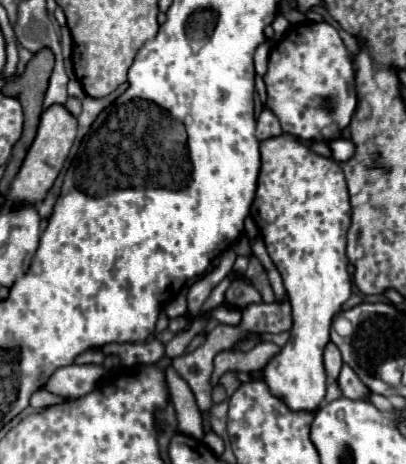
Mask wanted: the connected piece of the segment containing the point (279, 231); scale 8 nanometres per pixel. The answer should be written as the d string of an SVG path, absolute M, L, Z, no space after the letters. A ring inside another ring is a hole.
M291 134L267 138L259 150L261 172L251 216L283 278L293 314L289 342L265 364L261 380L291 410L315 412L325 398L323 350L329 342L331 320L353 290L345 254L345 236L351 224L349 192L341 166L333 158L309 150Z

